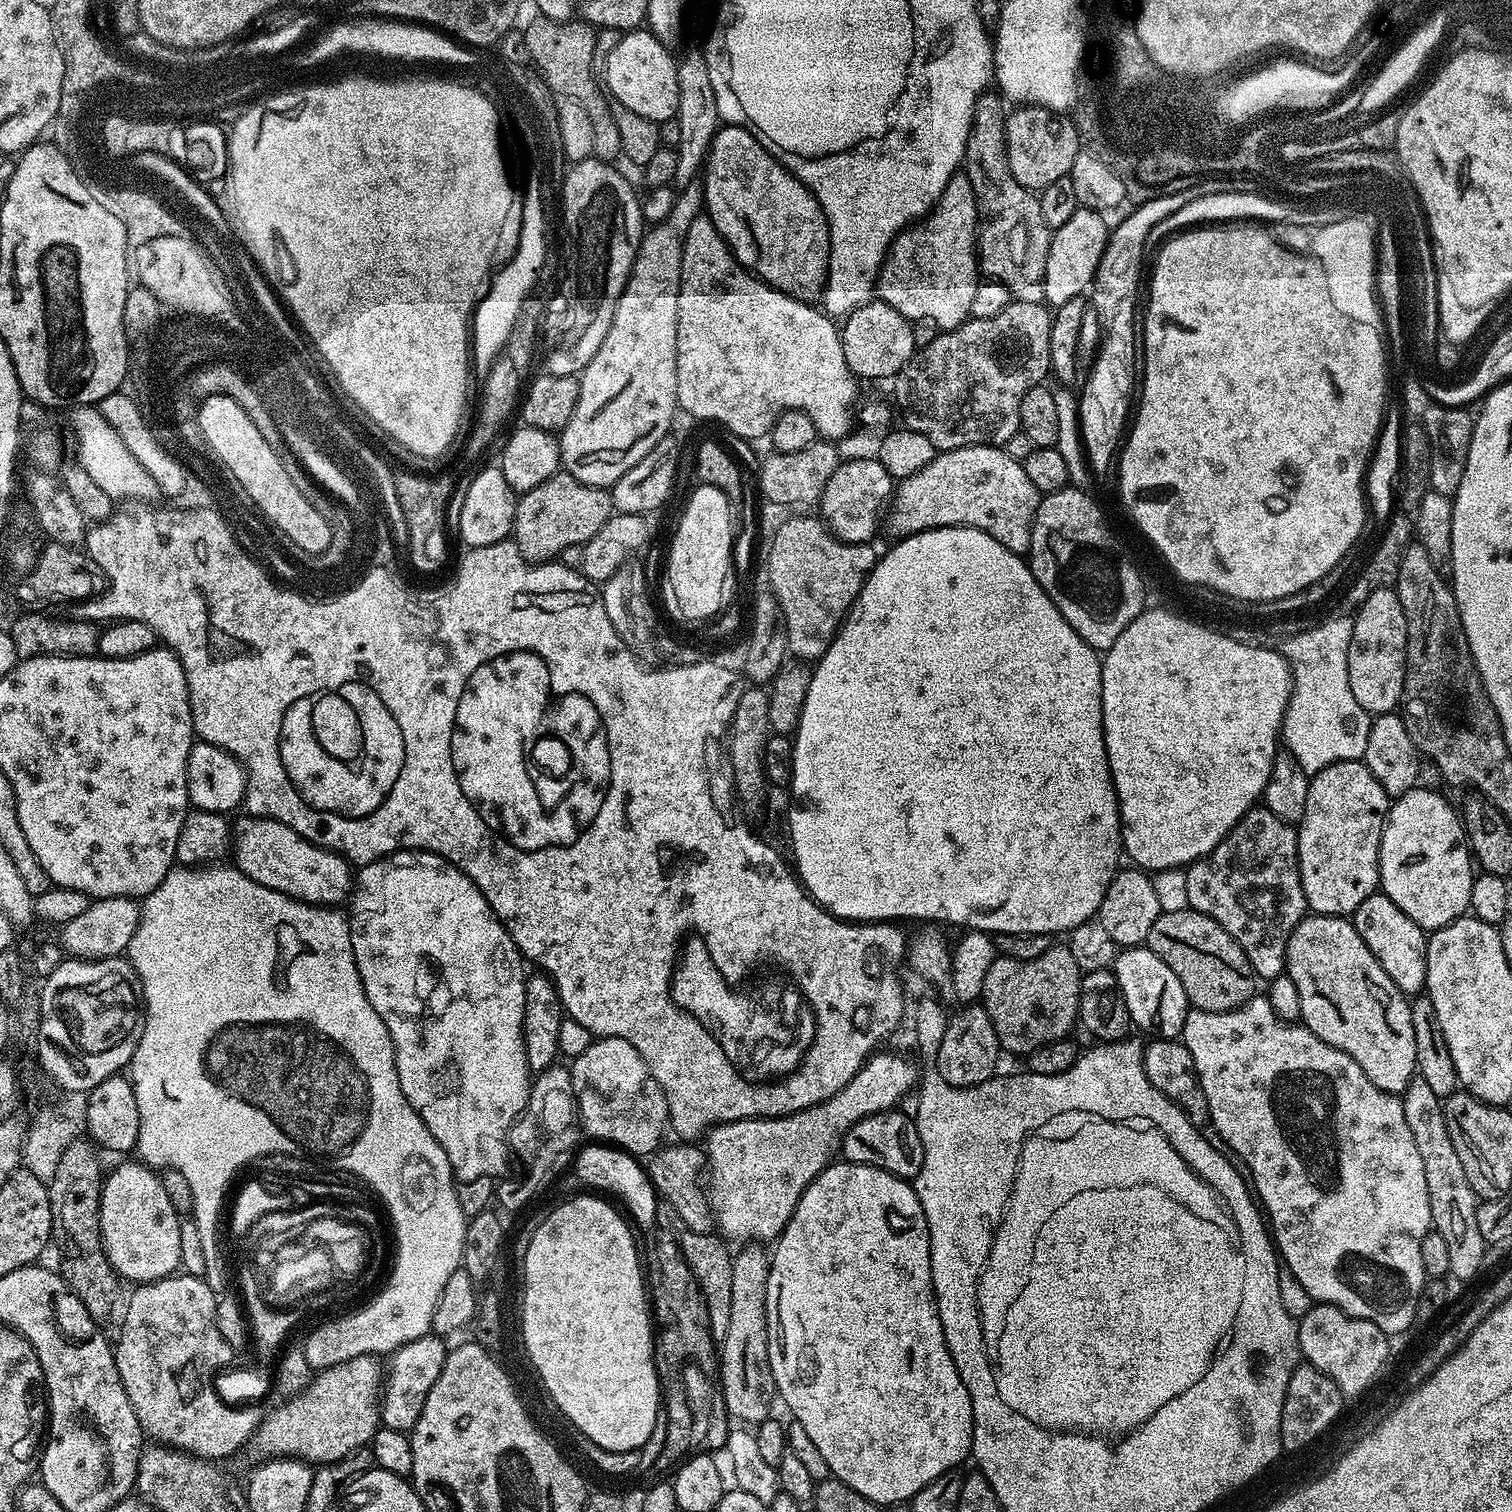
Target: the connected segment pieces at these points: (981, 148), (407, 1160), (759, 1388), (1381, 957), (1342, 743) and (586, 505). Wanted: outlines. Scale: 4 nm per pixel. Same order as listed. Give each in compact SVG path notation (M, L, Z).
M983 95L976 105L962 165L974 190L976 209L980 211L976 230L978 268L987 279L996 280L1015 299L1039 304L1044 300L1046 258L1050 254L1053 229L1048 228L1046 218L1042 218L1037 193L1022 187L1014 174L1010 174L1006 154L1008 118L1005 101L999 95L990 95Z
M224 866L171 868L159 886L143 897L140 925L126 949L126 959L134 966L144 991L144 1029L130 1065L130 1079L138 1098L140 1119L135 1151L140 1152L139 1159L145 1165L156 1170L177 1168L182 1170L186 1182L190 1182L190 1190L194 1194L191 1211L202 1240L202 1253L207 1264L206 1279L213 1290L219 1289L222 1277L220 1268L216 1268L217 1252L212 1252L212 1220L216 1220L216 1204L224 1204L220 1201L220 1188L224 1188L224 1180L228 1180L228 1172L232 1172L236 1164L271 1157L280 1148L316 1148L316 1152L328 1152L328 1156L336 1156L340 1164L348 1164L348 1168L364 1172L364 1176L376 1184L375 1195L382 1204L392 1204L396 1224L400 1224L400 1249L397 1250L400 1268L396 1268L396 1280L404 1280L404 1343L429 1335L434 1306L438 1306L438 1298L442 1298L442 1286L446 1286L450 1274L457 1272L462 1264L466 1218L462 1214L462 1206L458 1206L457 1181L452 1175L446 1150L438 1146L434 1134L430 1134L420 1115L410 1106L406 1094L402 1094L390 1030L386 1030L386 1022L378 1018L378 1010L370 1006L354 962L348 916L335 907L304 904L278 890L270 890L242 874L235 866L220 867Z
M752 1244L732 1257L734 1275L730 1278L730 1326L718 1348L718 1379L724 1392L724 1405L728 1408L729 1417L736 1419L737 1416L740 1419L737 1421L748 1426L769 1419L773 1415L772 1403L778 1400L768 1349L766 1286L770 1256L760 1248L763 1247Z
M1377 890L1364 899L1356 908L1354 923L1362 942L1370 946L1370 954L1378 958L1382 970L1390 974L1394 986L1405 994L1420 994L1426 988L1428 973L1428 936L1425 929L1419 928L1414 918L1407 916L1402 909L1394 906L1390 897Z
M1337 615L1334 620L1328 620L1317 628L1308 628L1297 636L1292 636L1282 647L1282 655L1288 661L1292 670L1292 694L1288 711L1284 713L1284 726L1282 729L1283 747L1302 766L1308 777L1317 772L1326 770L1334 762L1347 760L1363 761L1366 750L1366 738L1370 738L1372 720L1370 713L1358 706L1358 698L1350 691L1350 678L1348 677L1348 651L1352 637L1352 620L1348 616Z
M558 470L542 486L523 493L516 501L514 539L529 562L548 562L559 557L566 546L587 544L614 514L612 493L608 488L595 488L578 482L563 470Z

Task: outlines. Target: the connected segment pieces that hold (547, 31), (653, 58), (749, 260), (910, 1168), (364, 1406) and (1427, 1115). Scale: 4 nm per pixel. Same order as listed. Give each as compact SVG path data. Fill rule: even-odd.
M580 18L568 21L547 20L531 28L531 32L528 32L528 43L531 44L533 56L536 56L541 68L544 68L546 75L544 83L552 92L557 97L586 106L586 114L590 114L590 123L594 126L592 156L605 162L616 162L616 159L619 161L622 156L620 151L622 138L618 135L614 114L610 114L609 97L605 95L598 83L597 69L592 67L596 34L597 29Z
M625 31L618 46L610 50L608 61L602 69L602 80L606 88L608 83L607 91L611 99L622 102L626 110L647 120L661 122L675 117L678 110L678 78L676 60L668 51L666 45L651 31Z
M721 126L717 128L712 145L708 148L708 159L702 165L702 183L704 186L704 208L706 209L706 215L712 219L714 226L718 230L718 234L728 243L728 249L732 251L733 256L736 257L737 262L741 266L746 270L751 270L764 283L770 285L771 288L777 288L782 294L792 296L796 300L816 302L821 299L824 291L824 282L828 278L828 251L830 250L828 220L824 216L824 211L820 209L820 204L814 198L812 191L798 177L792 175L787 168L781 166L745 128Z
M899 1110L879 1112L862 1118L846 1134L842 1156L847 1163L874 1166L901 1178L914 1178L922 1170L922 1138L918 1138L916 1121Z
M364 1356L317 1371L307 1391L265 1415L258 1429L259 1439L268 1440L279 1457L297 1458L316 1466L353 1455L381 1427L378 1397L382 1392L382 1368L375 1362L372 1356Z
M1419 1074L1413 1076L1408 1088L1402 1094L1404 1113L1406 1114L1406 1126L1410 1126L1410 1134L1414 1134L1414 1146L1418 1146L1418 1155L1422 1157L1422 1170L1426 1170L1426 1190L1430 1202L1430 1214L1432 1215L1432 1228L1446 1241L1446 1247L1450 1254L1450 1276L1456 1280L1472 1280L1480 1272L1484 1264L1484 1248L1486 1241L1482 1238L1482 1230L1478 1230L1478 1197L1476 1191L1470 1186L1466 1178L1466 1170L1462 1170L1462 1162L1458 1159L1458 1153L1454 1150L1454 1142L1450 1142L1450 1134L1446 1130L1446 1118L1444 1117L1444 1101L1430 1090L1430 1086Z

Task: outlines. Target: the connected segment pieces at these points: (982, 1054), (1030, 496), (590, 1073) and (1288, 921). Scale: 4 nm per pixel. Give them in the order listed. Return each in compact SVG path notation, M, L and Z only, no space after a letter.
M966 1006L962 1012L951 1017L946 1026L945 1037L938 1049L934 1063L937 1072L946 1083L955 1088L973 1088L997 1075L996 1063L1002 1057L1000 1039L982 1006Z
M979 444L939 453L927 467L899 481L897 498L896 512L900 515L900 524L905 528L905 533L927 532L930 528L977 528L990 534L990 538L1002 542L1002 546L1011 552L1024 554L1030 546L1032 523L1042 493L1034 486L1034 482L1030 482L1021 461L1010 458L1003 447Z
M617 1036L591 1042L570 1064L579 1127L582 1132L584 1127L593 1141L623 1148L637 1158L647 1157L661 1147L664 1128L666 1132L670 1124L666 1094L650 1074L642 1054L630 1042Z
M1257 806L1228 831L1226 838L1218 842L1211 854L1187 865L1185 871L1188 908L1214 918L1242 948L1255 975L1264 982L1285 975L1286 946L1290 942L1290 934L1309 911L1296 857L1296 834L1297 829L1293 825L1282 822L1282 818L1275 816L1269 808Z

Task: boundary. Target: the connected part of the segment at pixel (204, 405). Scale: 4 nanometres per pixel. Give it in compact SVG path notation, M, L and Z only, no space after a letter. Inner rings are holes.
M206 396L199 402L196 410L196 422L201 435L204 436L209 450L224 464L226 470L234 474L238 482L244 481L251 496L278 521L280 528L285 528L288 536L296 539L296 544L322 546L326 542L328 528L322 526L316 506L304 504L307 497L290 482L282 462L270 450L270 445L258 434L258 426L250 422L250 414L234 402L229 396Z

